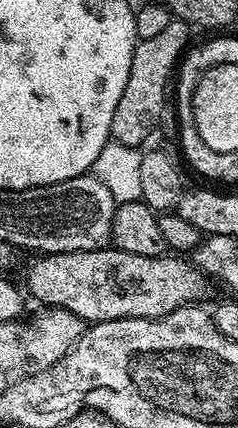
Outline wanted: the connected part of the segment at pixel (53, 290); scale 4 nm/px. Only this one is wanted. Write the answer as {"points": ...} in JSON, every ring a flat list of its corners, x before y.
{"points":[[114,247,96,249,95,251,75,251,74,253,47,253,34,256,34,261,25,269,25,285,29,293,40,304,55,309,71,311,82,322,96,323,114,321,115,319,155,319,171,315,171,311,182,309,185,305,205,303,215,290,210,281,192,260,181,255,135,255]]}

